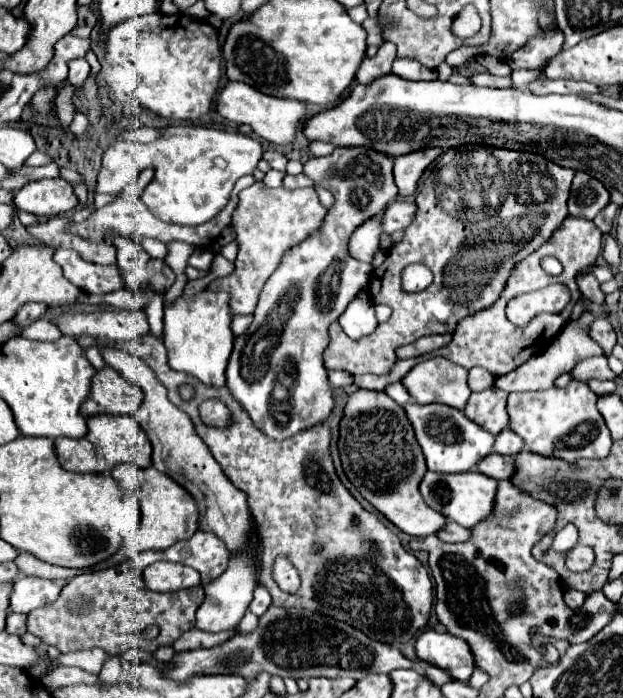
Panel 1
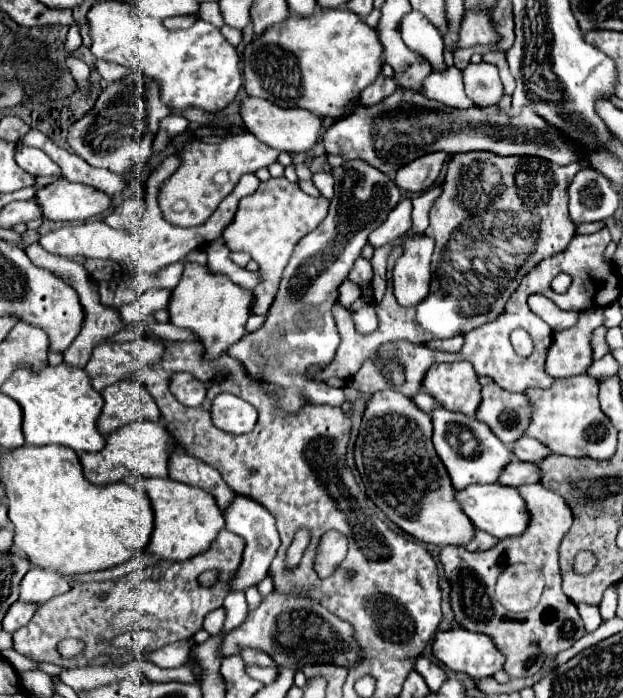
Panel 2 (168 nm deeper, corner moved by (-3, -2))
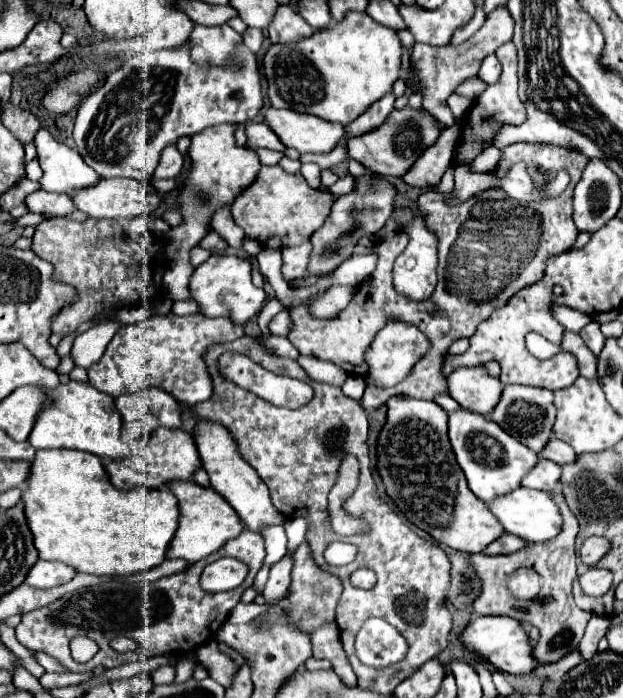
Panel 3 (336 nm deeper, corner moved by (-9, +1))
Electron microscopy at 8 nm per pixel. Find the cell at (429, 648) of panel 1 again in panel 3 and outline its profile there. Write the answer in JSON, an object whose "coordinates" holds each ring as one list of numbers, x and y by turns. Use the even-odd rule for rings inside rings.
{"coordinates":[[476,615,474,621,464,629,462,643,466,649,486,657,496,669,512,675,528,675,536,669,538,661,534,659,534,647,528,641,522,623,508,615]]}

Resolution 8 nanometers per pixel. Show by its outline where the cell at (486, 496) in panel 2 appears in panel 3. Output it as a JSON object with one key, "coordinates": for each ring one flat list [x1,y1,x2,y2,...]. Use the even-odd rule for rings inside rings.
{"coordinates":[[520,487,520,489,516,489,516,493,508,493,504,497,498,497,496,501,490,501,488,507,492,507,492,513,498,517,498,521,506,529,506,533,516,535,520,539,526,539,530,543,548,541,548,539,556,537,560,533,560,529,562,529,560,507,556,505,554,497,550,493,546,493,546,491]]}

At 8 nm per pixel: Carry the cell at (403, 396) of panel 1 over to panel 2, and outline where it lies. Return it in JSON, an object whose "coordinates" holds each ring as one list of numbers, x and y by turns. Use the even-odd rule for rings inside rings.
{"coordinates":[[420,390,416,396,412,396,410,398,420,410,424,410,424,412,430,412,430,408,434,408,436,406,436,402,434,402,434,398,430,398,424,390]]}

